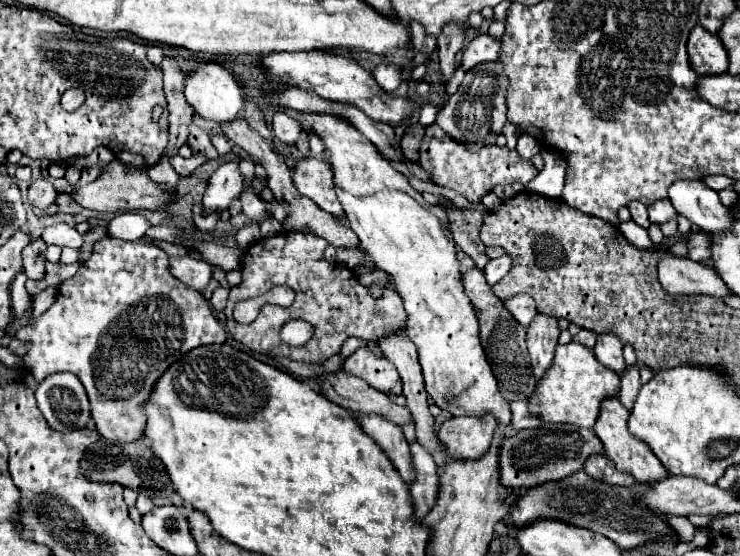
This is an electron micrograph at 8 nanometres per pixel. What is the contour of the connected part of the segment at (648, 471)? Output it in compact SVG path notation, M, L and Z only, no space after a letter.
M608 399L608 403L604 403L604 411L600 411L600 419L596 421L596 427L594 427L594 433L604 443L604 455L614 461L618 471L632 475L638 483L652 483L658 479L666 479L668 471L652 455L652 451L648 451L648 447L644 447L644 443L640 443L638 439L632 439L632 435L628 435L628 427L626 427L628 415L630 415L630 411L618 399Z

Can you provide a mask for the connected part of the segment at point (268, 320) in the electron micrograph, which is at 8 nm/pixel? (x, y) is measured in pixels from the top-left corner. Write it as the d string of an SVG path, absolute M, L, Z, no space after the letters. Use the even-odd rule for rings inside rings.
M282 231L248 247L246 263L242 263L242 283L230 289L230 299L224 309L228 319L226 327L230 323L230 335L252 351L306 363L324 363L332 355L338 355L342 343L352 335L372 343L378 343L388 335L396 335L398 331L406 335L406 311L400 295L394 289L384 289L382 297L372 297L370 287L362 285L348 267L322 257L328 245L325 239L316 235ZM276 285L296 291L296 299L290 307L266 303L250 325L242 325L232 317L232 309L238 301L264 295ZM290 319L304 319L312 323L314 335L306 345L288 347L280 341L280 327Z

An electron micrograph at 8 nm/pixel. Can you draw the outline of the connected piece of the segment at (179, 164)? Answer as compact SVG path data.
M174 155L174 157L170 157L170 163L172 163L172 167L174 167L174 171L178 173L178 175L190 175L198 165L202 165L206 161L206 157L202 157L202 155L192 155L190 159L184 159L184 157L180 157L180 155Z

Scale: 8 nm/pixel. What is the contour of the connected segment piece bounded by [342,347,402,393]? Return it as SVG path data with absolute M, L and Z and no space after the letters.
M368 347L356 349L342 367L348 375L356 375L366 381L370 387L382 393L402 393L400 375L392 369L392 363L386 359L378 359Z

